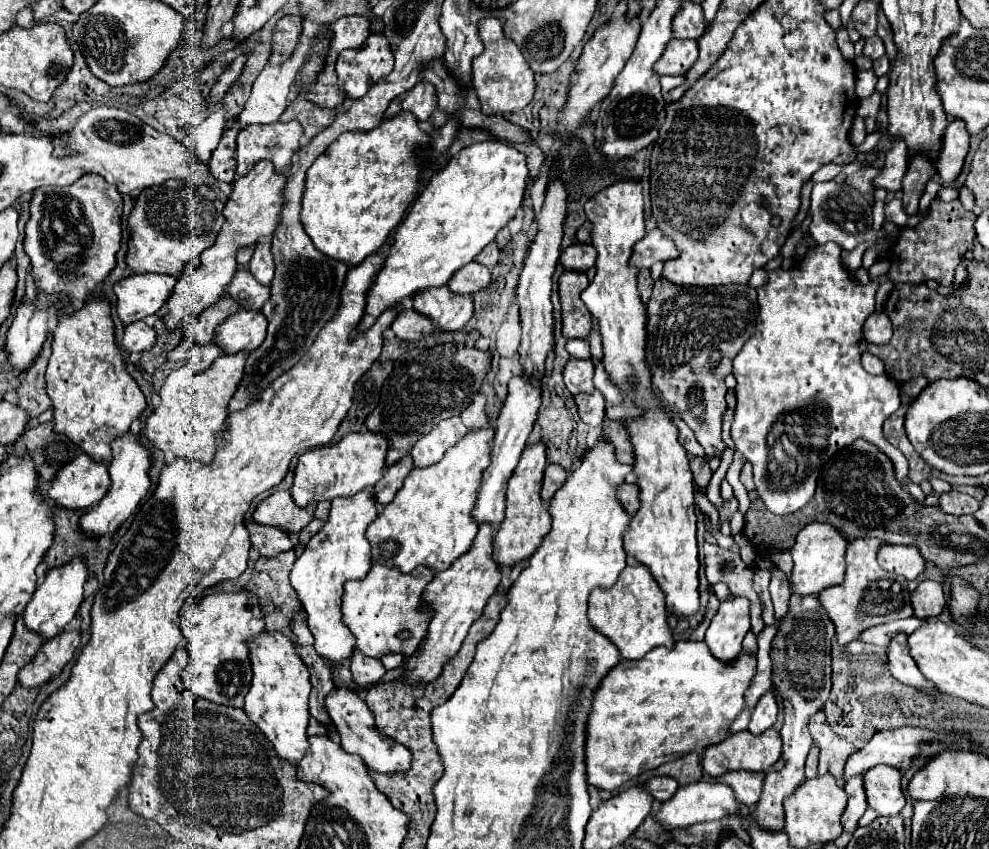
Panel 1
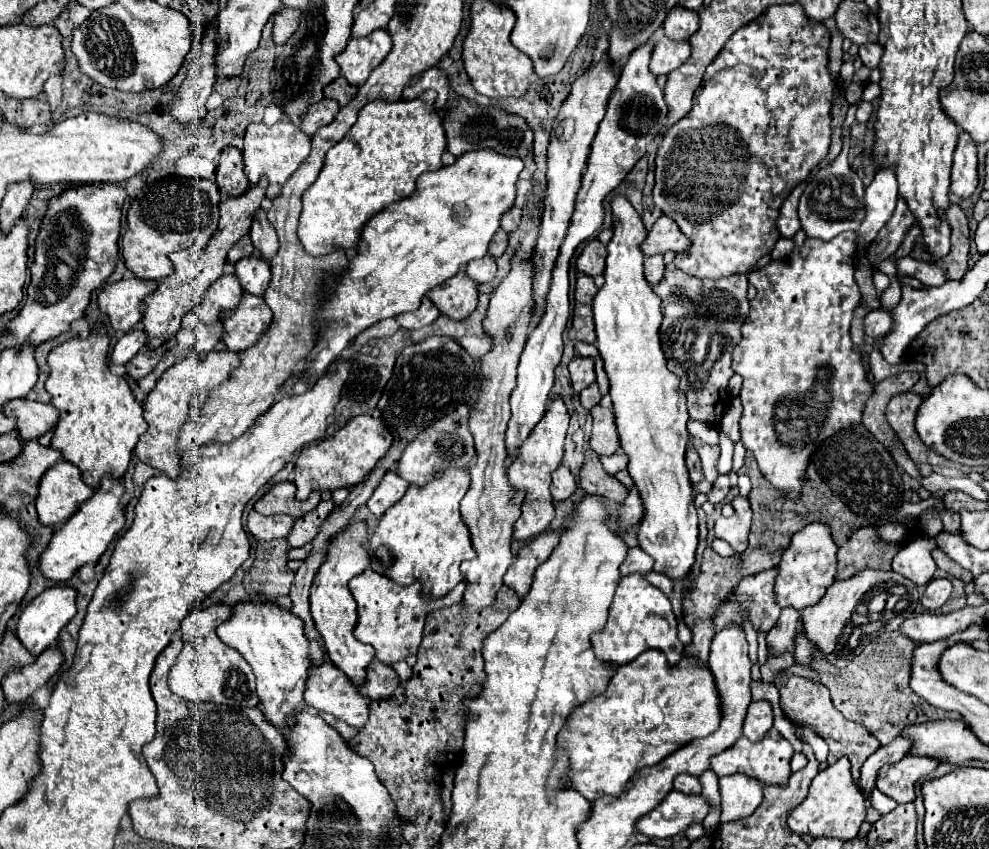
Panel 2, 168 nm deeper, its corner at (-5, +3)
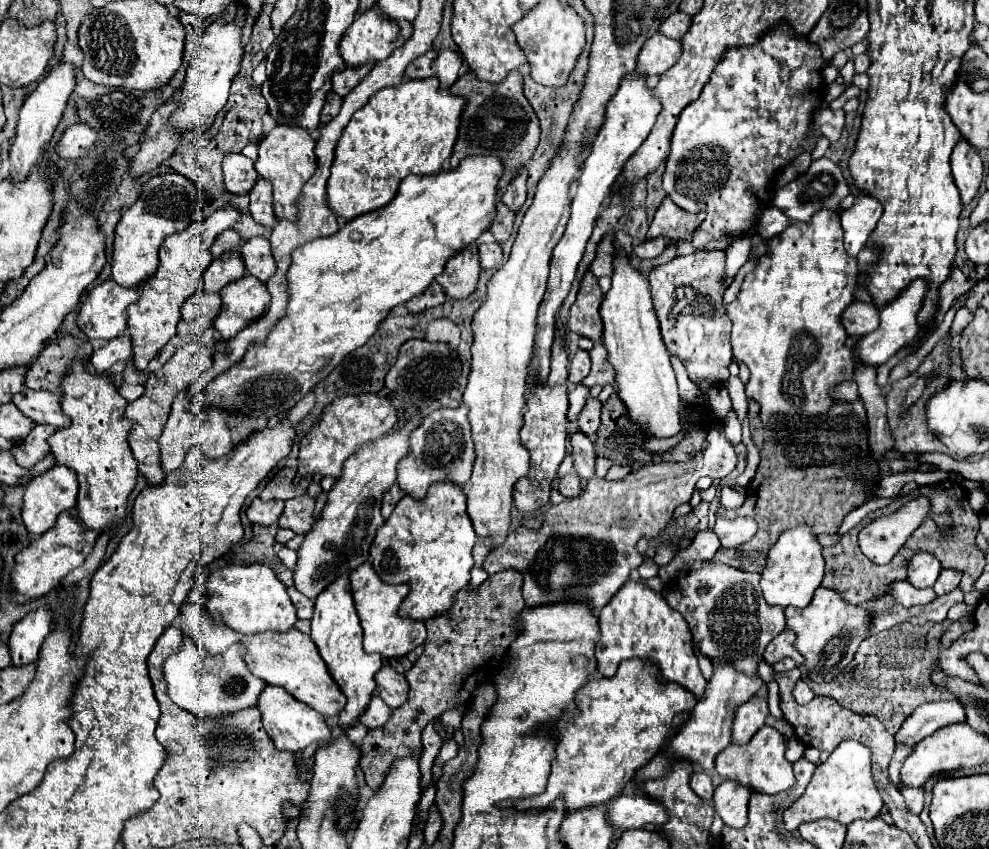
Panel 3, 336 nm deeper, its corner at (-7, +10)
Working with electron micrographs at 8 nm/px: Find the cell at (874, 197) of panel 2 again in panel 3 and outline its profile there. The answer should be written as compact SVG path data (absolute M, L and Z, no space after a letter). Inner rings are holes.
M860 194L856 202L842 212L840 222L844 228L844 248L846 252L850 252L850 256L856 256L864 248L880 216L882 204L870 194Z

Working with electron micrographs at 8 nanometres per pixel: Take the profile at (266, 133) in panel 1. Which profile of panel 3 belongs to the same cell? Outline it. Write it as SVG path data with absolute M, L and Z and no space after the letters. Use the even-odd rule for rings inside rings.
M278 124L274 126L260 142L260 154L256 160L256 172L260 178L268 180L272 184L272 196L274 196L274 214L278 218L294 220L296 216L296 200L300 196L302 184L314 174L316 170L316 156L314 156L314 138L298 128L298 126L288 126L288 124Z

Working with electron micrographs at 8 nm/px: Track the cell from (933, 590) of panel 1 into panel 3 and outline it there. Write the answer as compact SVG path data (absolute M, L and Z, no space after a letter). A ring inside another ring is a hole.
M942 570L932 588L938 596L942 596L942 594L948 594L950 590L958 588L958 584L960 584L960 574L956 570Z

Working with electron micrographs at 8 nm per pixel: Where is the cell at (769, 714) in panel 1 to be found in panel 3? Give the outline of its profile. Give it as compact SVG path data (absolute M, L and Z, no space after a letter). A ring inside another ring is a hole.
M754 696L742 708L738 708L732 724L732 742L734 744L748 744L750 738L764 726L768 716L768 702L766 698Z

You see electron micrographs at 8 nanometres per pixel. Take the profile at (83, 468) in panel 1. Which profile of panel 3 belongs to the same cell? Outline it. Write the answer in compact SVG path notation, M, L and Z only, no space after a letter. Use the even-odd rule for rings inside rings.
M56 464L44 474L34 476L26 486L24 504L22 504L22 520L28 532L32 532L34 536L40 536L46 530L50 530L50 526L54 526L60 512L76 506L76 496L78 496L78 476L74 476L74 472L64 464Z

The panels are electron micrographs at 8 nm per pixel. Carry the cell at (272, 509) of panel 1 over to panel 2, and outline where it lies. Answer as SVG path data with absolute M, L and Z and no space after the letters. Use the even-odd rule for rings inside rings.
M290 481L278 483L274 485L264 497L260 497L254 505L254 509L262 515L276 515L276 513L284 513L290 517L302 517L308 511L312 511L316 505L320 503L320 493L312 491L308 495L308 499L298 501L296 499L296 485Z

